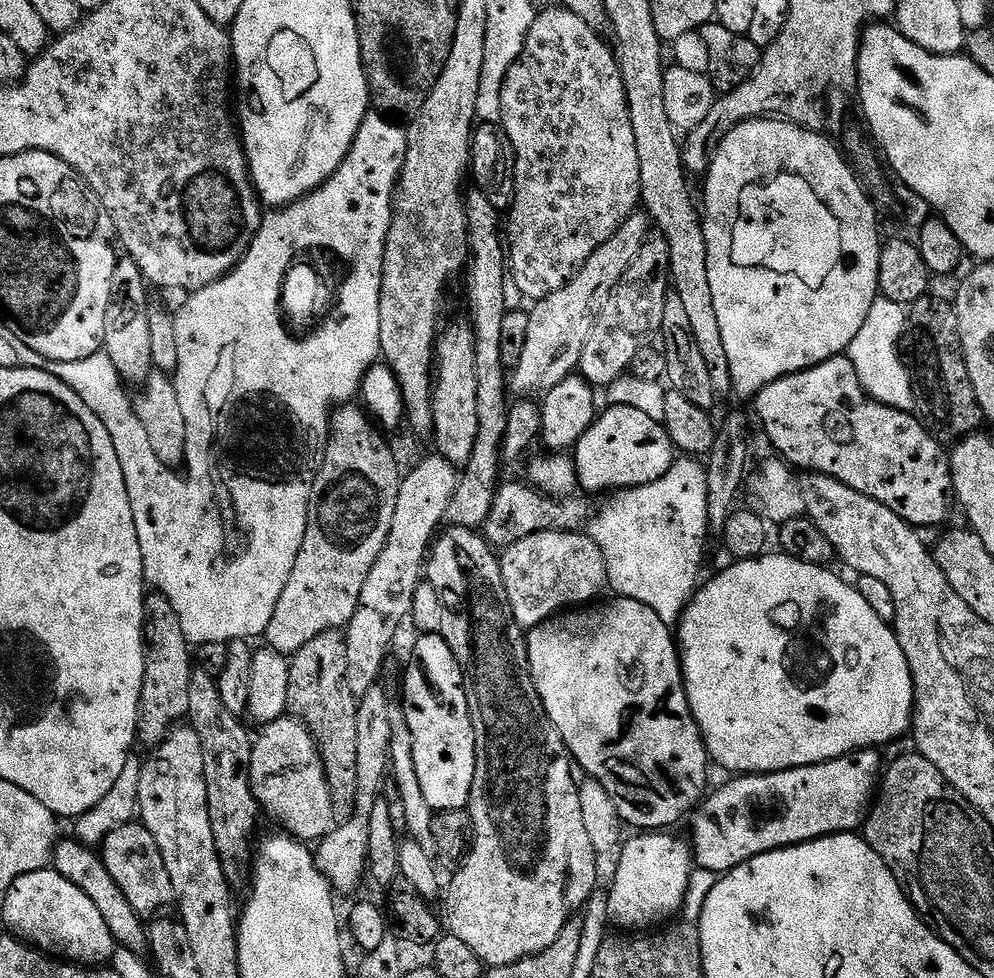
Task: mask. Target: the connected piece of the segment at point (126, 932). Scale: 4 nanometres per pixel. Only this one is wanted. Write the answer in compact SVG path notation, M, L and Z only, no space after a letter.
M75 838L61 839L56 849L52 851L51 867L58 874L62 874L62 878L74 882L74 886L78 886L78 890L82 890L82 894L86 894L86 898L90 898L94 906L98 906L102 918L106 918L106 926L110 926L110 934L116 939L121 949L132 954L148 952L148 933L145 921L137 915L134 908L130 906L130 902L126 902L122 890L118 890L118 882L110 878L104 861L89 845L81 844Z

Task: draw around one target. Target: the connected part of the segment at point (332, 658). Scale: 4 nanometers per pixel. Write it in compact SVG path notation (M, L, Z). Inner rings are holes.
M337 630L318 634L290 657L290 692L288 712L301 721L314 738L324 763L326 782L337 821L352 816L358 798L358 738L356 734L357 697L352 697L353 685L348 675L349 660L344 645L345 633ZM352 687L352 688L351 688Z

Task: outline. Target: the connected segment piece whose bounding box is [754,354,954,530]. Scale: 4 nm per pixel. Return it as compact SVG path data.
M841 354L827 360L821 364L816 364L808 369L807 372L795 372L789 376L783 376L780 380L770 382L770 386L766 386L760 393L754 397L754 405L756 404L756 412L760 415L760 420L764 423L764 432L768 435L768 440L777 448L775 450L793 469L803 470L805 473L821 472L824 476L834 478L838 482L842 482L846 486L850 486L854 490L858 490L858 494L866 494L866 498L874 498L874 502L882 502L882 506L886 506L890 510L894 510L894 514L898 514L898 518L902 518L907 524L912 525L914 529L922 527L934 527L943 525L943 520L951 514L954 509L954 493L952 491L952 462L949 453L944 452L945 445L912 412L902 412L897 408L891 408L885 404L879 404L873 400L860 385L858 378L858 370L854 370L854 362L848 360L847 355Z

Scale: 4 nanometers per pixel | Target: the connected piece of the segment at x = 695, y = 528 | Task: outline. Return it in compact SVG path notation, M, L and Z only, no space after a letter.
M692 458L673 459L666 475L653 484L621 491L597 516L595 513L591 517L586 528L587 535L592 537L602 552L608 567L607 587L613 588L617 597L625 596L634 602L642 602L642 606L650 606L650 610L654 610L654 614L658 614L658 618L669 626L679 625L684 607L698 587L700 563L704 560L704 539L710 536L708 474L701 465L699 468L696 464L699 463Z

